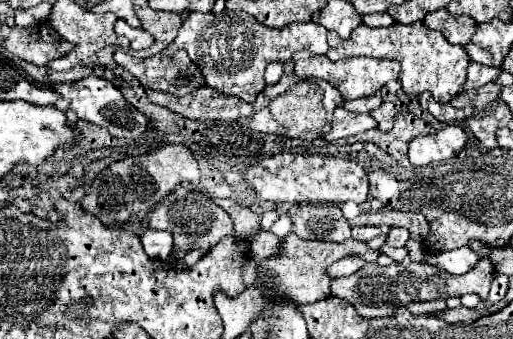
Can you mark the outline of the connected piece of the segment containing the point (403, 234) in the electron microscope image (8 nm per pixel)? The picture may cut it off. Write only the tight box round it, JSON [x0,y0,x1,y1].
[387,228,409,248]

